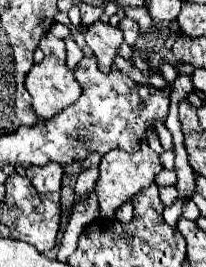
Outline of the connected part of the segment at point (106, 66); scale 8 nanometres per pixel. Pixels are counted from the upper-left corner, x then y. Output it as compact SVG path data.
M95 22L93 26L89 26L89 30L85 34L85 40L93 48L93 52L95 52L99 69L102 72L109 72L111 66L113 66L115 52L119 48L119 44L123 42L121 30L109 26L109 24Z

